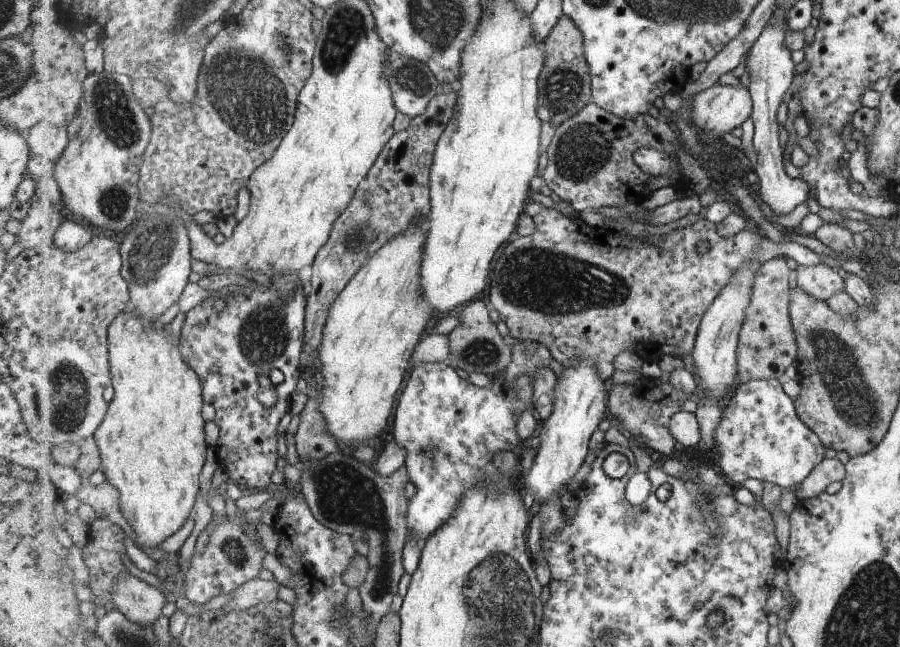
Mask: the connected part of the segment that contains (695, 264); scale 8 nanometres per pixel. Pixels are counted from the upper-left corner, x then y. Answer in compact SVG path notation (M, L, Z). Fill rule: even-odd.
M545 208L534 220L537 230L531 236L520 236L501 250L490 273L489 300L499 311L510 335L518 341L534 341L549 347L564 368L577 366L581 358L591 358L607 382L614 370L613 357L621 352L632 351L647 362L661 360L663 354L682 360L694 352L705 312L728 286L735 272L751 258L761 262L779 256L797 258L795 242L774 243L755 227L733 238L723 237L717 225L706 219L674 230L657 244L651 244L648 238L626 236L609 227L589 226L581 218L563 216L554 209ZM701 242L710 244L706 254L699 250Z

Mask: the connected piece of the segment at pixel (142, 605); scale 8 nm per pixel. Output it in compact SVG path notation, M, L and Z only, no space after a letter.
M131 575L113 586L113 603L131 622L143 628L155 628L163 618L167 598L159 589Z

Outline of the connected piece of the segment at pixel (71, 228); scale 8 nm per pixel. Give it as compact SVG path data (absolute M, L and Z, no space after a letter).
M69 216L57 230L54 244L65 252L77 252L85 248L97 233L91 224Z

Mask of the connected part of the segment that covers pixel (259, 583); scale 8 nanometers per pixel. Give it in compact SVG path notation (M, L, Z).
M275 578L273 580L253 579L231 594L229 602L221 610L225 612L247 610L261 602L271 603L277 600L279 598L277 594L279 594L279 582Z

